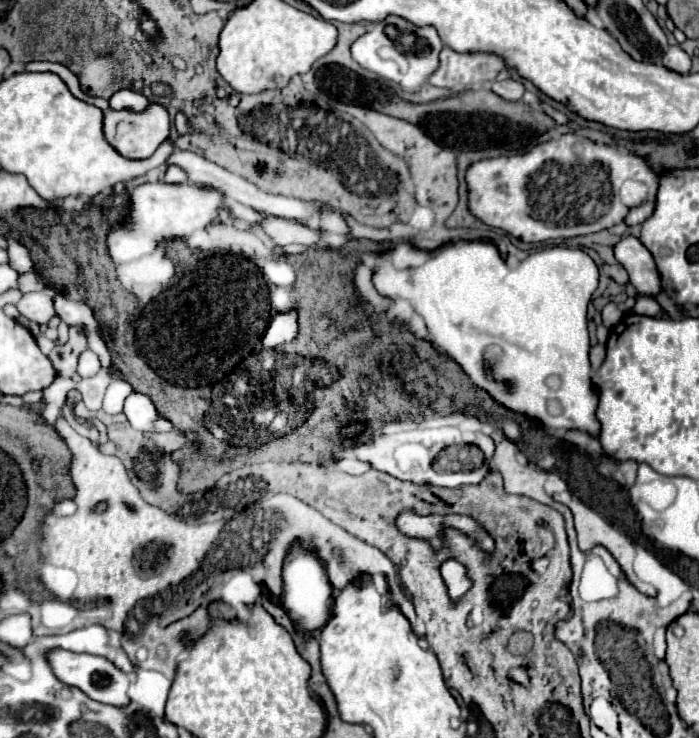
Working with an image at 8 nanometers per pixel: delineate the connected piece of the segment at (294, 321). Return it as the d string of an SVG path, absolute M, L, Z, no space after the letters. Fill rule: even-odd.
M290 308L286 312L278 312L264 338L262 338L262 346L264 348L276 348L282 344L290 344L298 338L298 308Z

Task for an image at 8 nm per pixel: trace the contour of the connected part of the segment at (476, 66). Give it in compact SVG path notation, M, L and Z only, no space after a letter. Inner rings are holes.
M444 46L440 66L428 78L428 82L448 90L464 90L472 88L472 84L494 80L502 68L506 68L506 64L496 54L458 54Z

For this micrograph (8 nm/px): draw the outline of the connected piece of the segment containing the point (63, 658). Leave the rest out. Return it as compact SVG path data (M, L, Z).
M52 650L48 654L48 662L60 682L80 688L88 698L102 702L102 704L112 704L116 708L124 708L130 704L130 698L126 694L130 680L118 666L114 666L114 662L110 662L102 656L76 654L76 652L66 652L66 650Z

